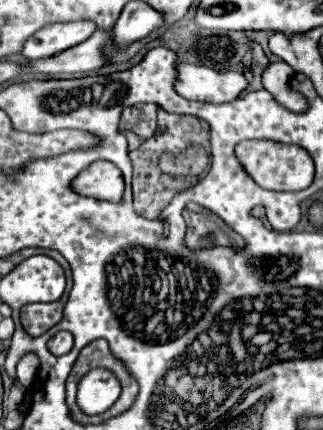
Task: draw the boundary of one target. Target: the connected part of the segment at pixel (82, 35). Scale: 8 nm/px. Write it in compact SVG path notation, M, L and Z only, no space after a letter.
M72 22L72 24L50 24L40 28L34 36L30 36L22 46L22 56L26 60L40 60L56 56L80 42L88 40L94 32L94 24L90 22Z

